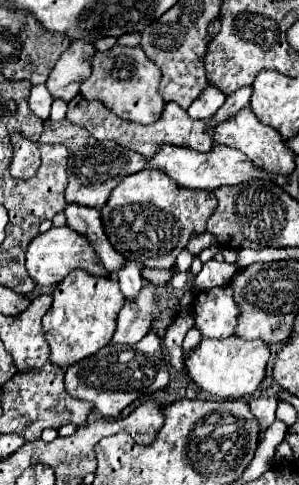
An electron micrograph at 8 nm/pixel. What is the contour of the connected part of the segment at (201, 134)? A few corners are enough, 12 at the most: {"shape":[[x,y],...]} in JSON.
{"shape":[[78,94],[70,122],[150,158],[160,144],[208,152],[206,124],[174,102],[144,126]]}

